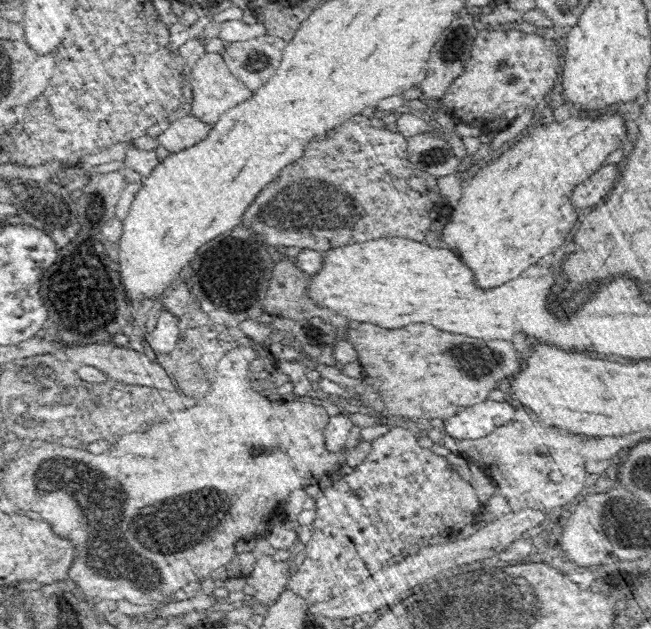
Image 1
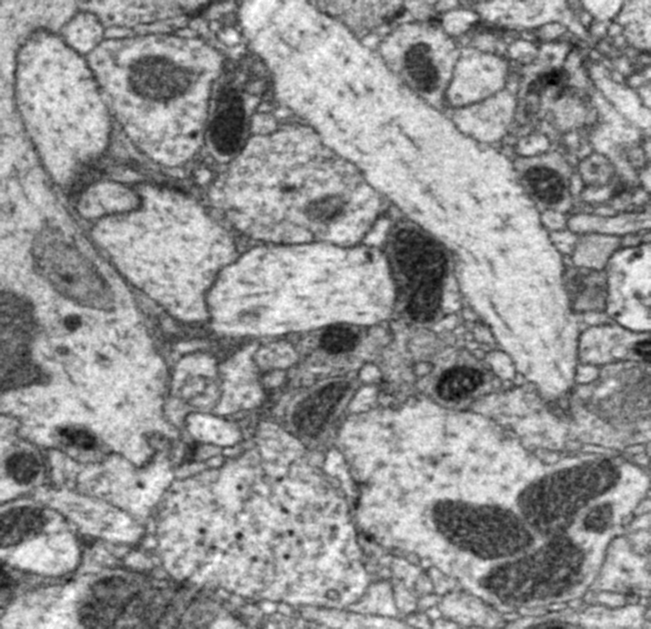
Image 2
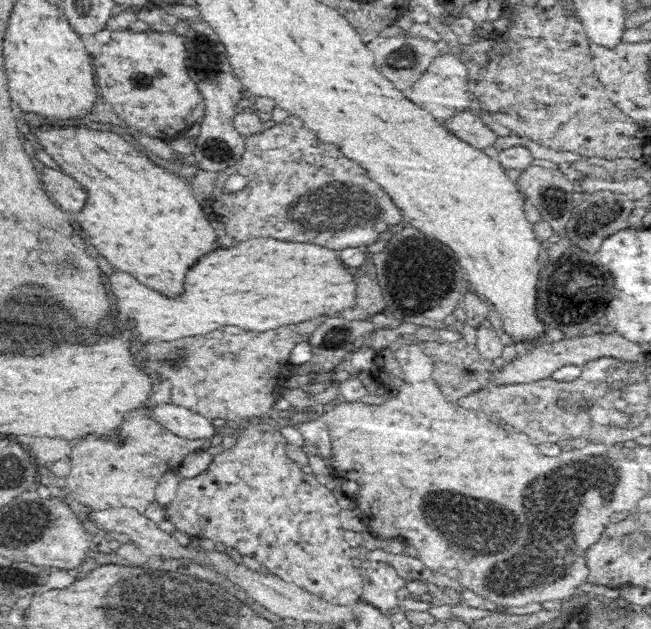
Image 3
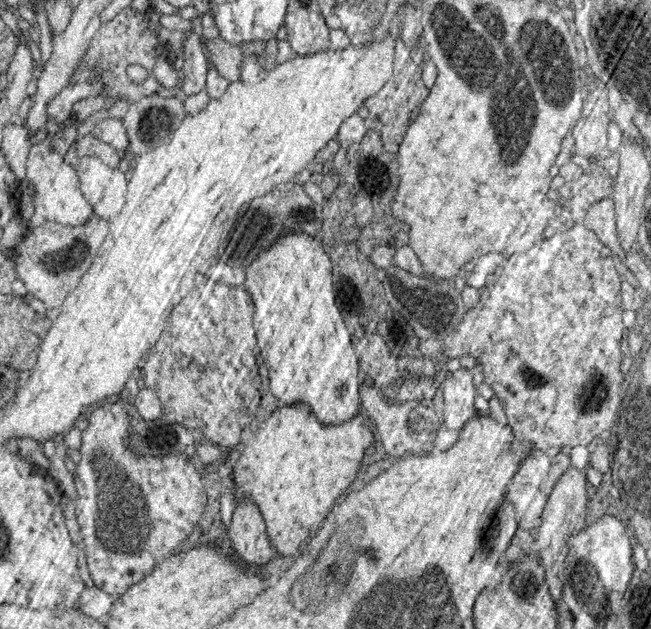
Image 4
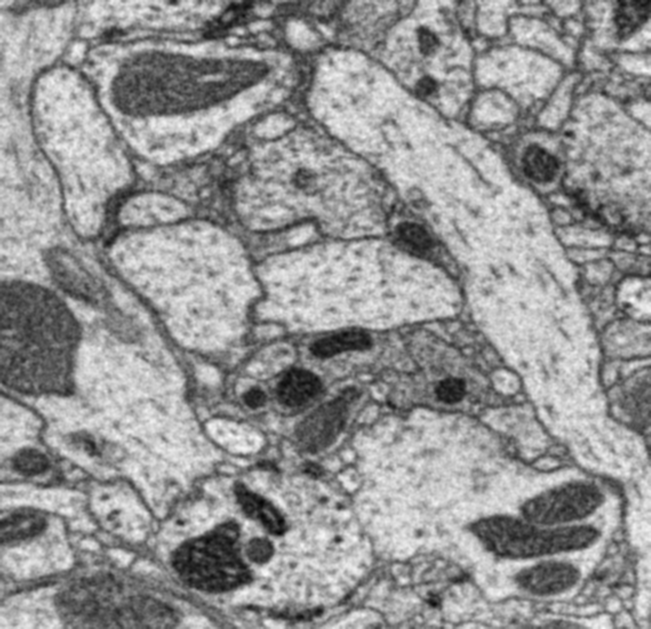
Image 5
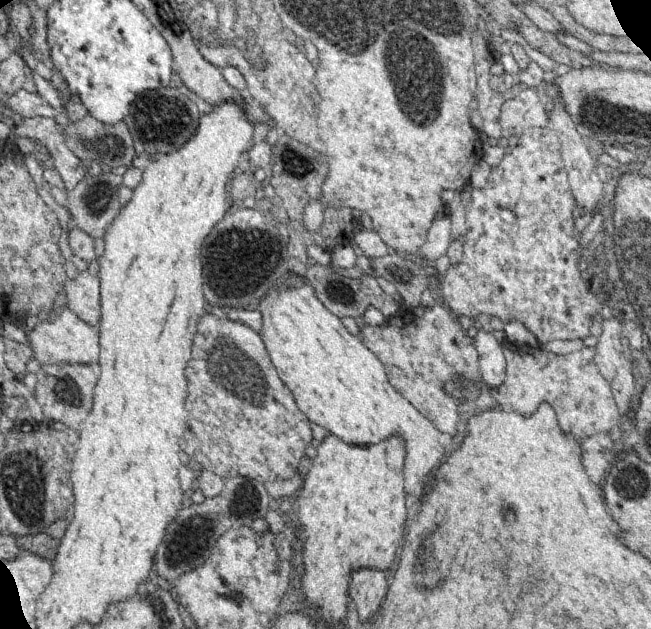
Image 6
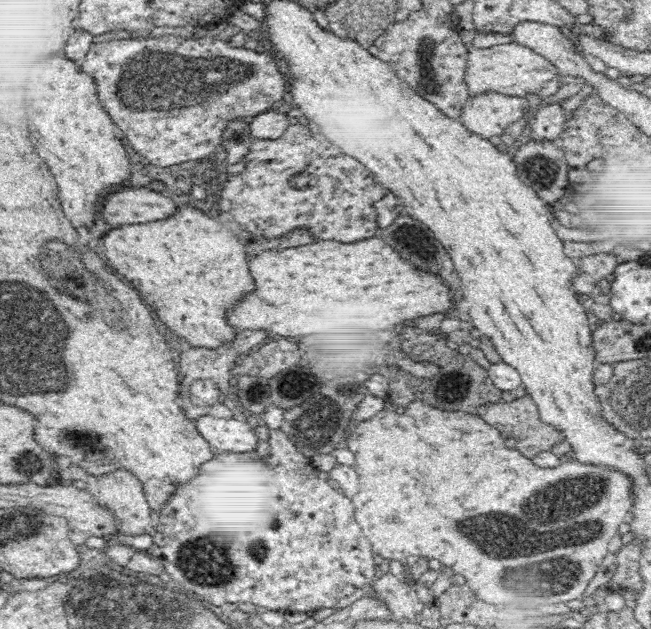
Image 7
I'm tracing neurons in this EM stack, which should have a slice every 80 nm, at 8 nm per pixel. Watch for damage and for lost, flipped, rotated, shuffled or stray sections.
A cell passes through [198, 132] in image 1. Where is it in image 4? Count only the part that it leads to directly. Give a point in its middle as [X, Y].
[105, 187]

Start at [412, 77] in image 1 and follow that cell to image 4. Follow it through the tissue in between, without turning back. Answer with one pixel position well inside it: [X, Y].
[254, 136]

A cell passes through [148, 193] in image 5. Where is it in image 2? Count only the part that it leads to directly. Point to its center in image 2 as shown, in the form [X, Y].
[103, 197]

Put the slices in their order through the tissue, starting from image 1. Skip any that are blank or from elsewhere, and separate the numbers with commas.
1, 3, 6, 2, 4, 7, 5

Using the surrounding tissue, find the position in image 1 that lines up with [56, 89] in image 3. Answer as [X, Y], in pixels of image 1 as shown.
[594, 89]

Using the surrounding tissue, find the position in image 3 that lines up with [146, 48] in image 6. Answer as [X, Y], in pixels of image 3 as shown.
[647, 318]

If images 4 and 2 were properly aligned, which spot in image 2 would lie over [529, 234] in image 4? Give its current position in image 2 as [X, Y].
[371, 529]

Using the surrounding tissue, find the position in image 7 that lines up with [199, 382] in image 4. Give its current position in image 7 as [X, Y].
[280, 178]

